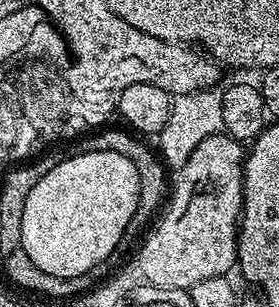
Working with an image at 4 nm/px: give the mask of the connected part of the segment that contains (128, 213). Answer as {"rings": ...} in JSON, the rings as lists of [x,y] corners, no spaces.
{"rings":[[[84,150],[74,152],[71,158],[62,158],[58,160],[55,167],[32,190],[28,193],[28,198],[24,202],[24,220],[22,221],[22,251],[28,256],[28,260],[32,260],[32,264],[36,264],[36,268],[40,268],[44,272],[48,272],[52,276],[60,277],[78,277],[82,273],[90,272],[93,266],[99,265],[101,262],[110,258],[109,254],[119,249],[119,242],[124,236],[124,230],[128,227],[133,213],[136,212],[138,193],[140,192],[140,180],[137,178],[136,164],[132,164],[132,160],[128,160],[126,156],[120,156],[120,152],[112,152],[111,150]]]}

